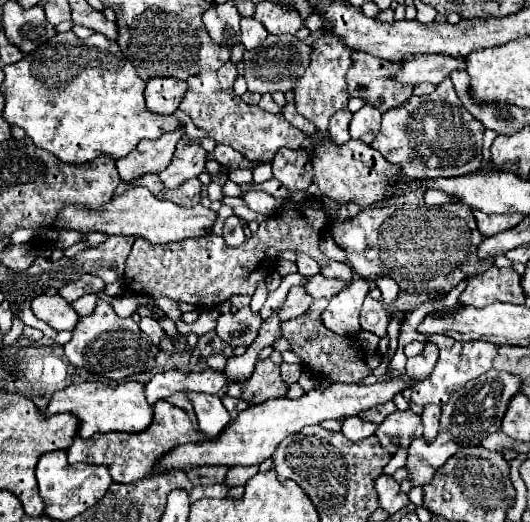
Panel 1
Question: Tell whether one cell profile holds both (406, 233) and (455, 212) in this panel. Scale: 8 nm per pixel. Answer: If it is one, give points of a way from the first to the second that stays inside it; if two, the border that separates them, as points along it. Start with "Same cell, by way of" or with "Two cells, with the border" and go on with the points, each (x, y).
Same cell, by way of (428, 214)

